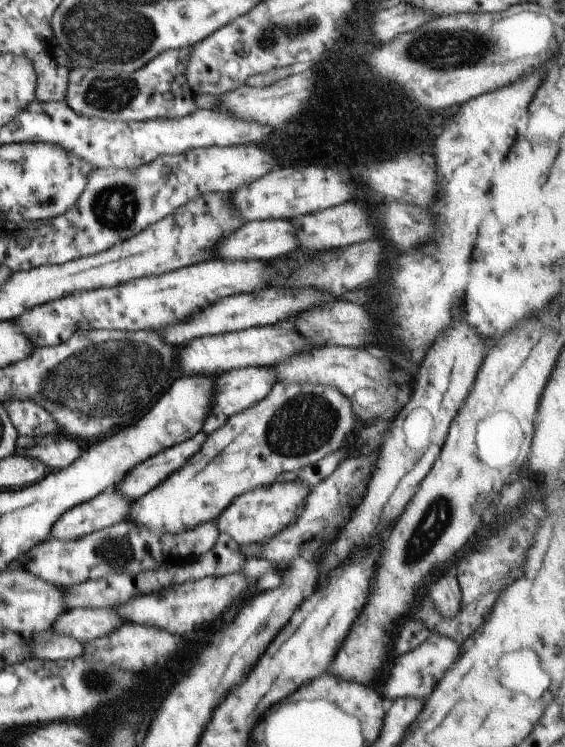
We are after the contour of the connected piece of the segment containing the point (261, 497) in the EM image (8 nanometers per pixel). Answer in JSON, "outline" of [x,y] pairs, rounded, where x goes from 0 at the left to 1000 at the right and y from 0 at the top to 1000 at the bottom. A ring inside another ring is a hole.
{"outline":[[[487,644],[473,651],[432,659],[411,669],[381,695],[386,712],[405,716],[425,732],[464,730],[480,723],[496,710],[512,704],[535,684],[550,651],[533,644]]]}

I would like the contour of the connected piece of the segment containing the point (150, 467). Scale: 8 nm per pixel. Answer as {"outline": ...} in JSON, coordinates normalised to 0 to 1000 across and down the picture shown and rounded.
{"outline":[[[356,576],[342,586],[267,610],[253,621],[242,621],[223,632],[218,643],[212,643],[200,653],[230,671],[250,667],[257,659],[264,659],[281,645],[288,645],[303,632],[310,632],[331,613],[342,610],[365,584]]]}

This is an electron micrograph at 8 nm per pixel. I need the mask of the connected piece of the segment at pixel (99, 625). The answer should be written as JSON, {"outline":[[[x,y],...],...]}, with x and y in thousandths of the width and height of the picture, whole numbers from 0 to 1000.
{"outline":[[[133,813],[97,827],[88,847],[133,853],[140,859],[156,861],[191,850],[214,837],[218,827],[200,813]]]}

